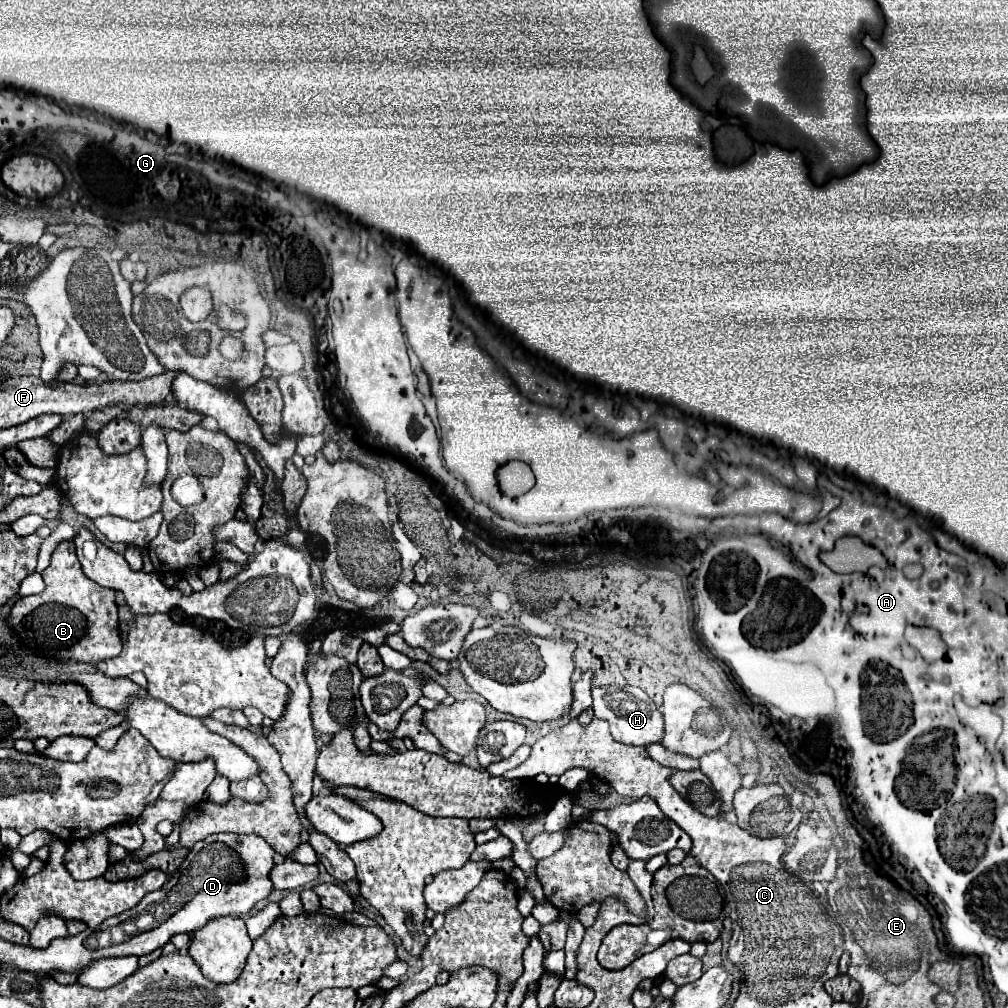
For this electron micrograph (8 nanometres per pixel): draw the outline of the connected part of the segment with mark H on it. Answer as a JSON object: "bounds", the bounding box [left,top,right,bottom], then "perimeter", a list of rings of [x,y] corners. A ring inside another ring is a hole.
{"bounds":[592,685,664,747],"perimeter":[[[608,685],[608,687],[594,687],[592,689],[592,709],[596,711],[598,719],[610,721],[610,733],[616,741],[634,747],[648,747],[652,743],[660,743],[664,735],[664,719],[654,701],[638,687],[630,685]]]}

